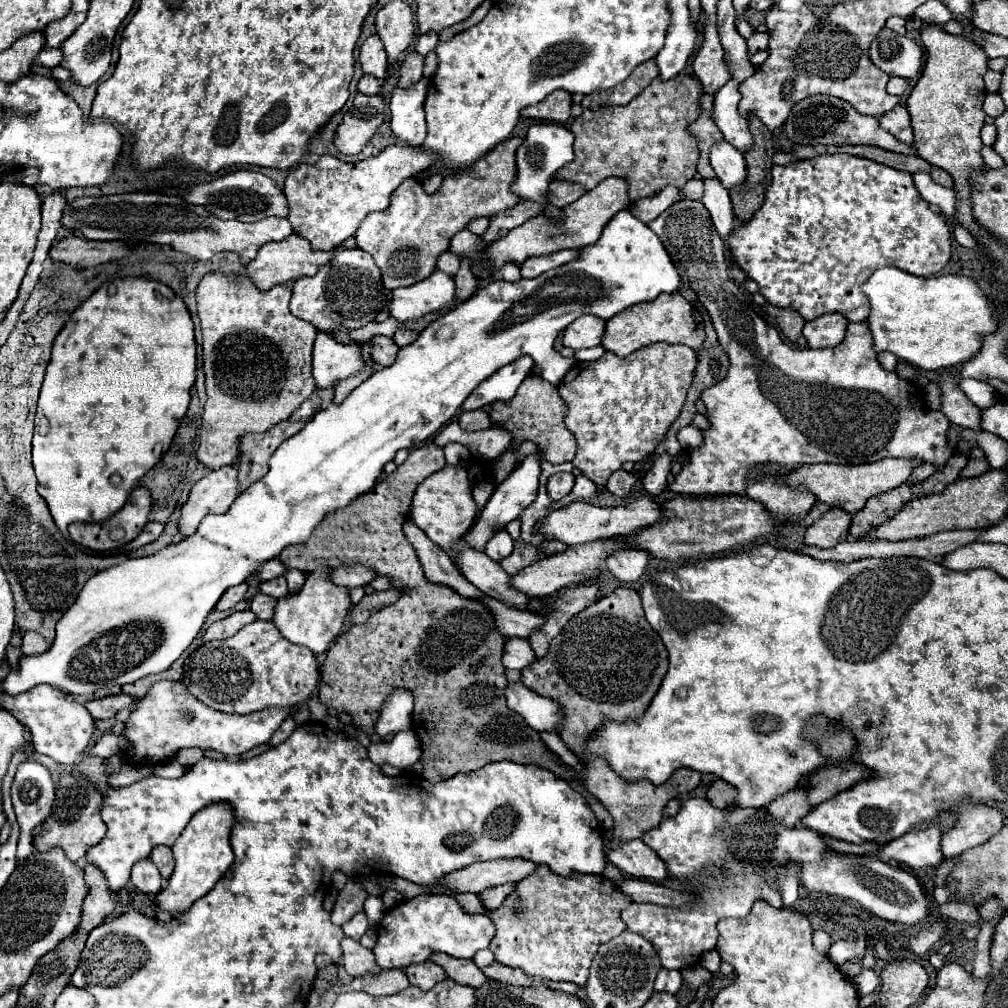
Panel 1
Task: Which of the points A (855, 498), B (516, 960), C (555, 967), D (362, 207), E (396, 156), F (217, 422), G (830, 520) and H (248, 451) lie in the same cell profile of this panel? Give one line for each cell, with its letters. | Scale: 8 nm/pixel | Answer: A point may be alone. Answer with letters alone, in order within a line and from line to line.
A
B C
D E
F
G
H

